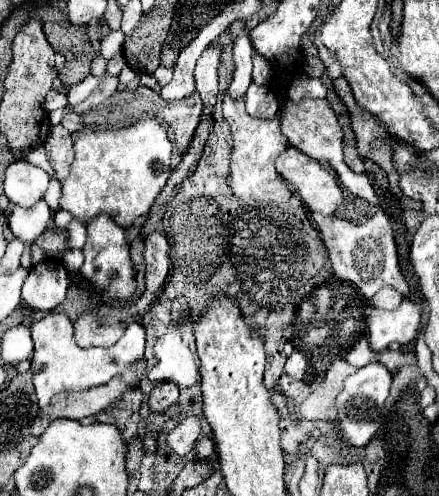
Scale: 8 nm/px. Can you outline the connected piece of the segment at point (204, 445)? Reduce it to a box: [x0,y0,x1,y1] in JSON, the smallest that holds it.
[196,437,216,459]

